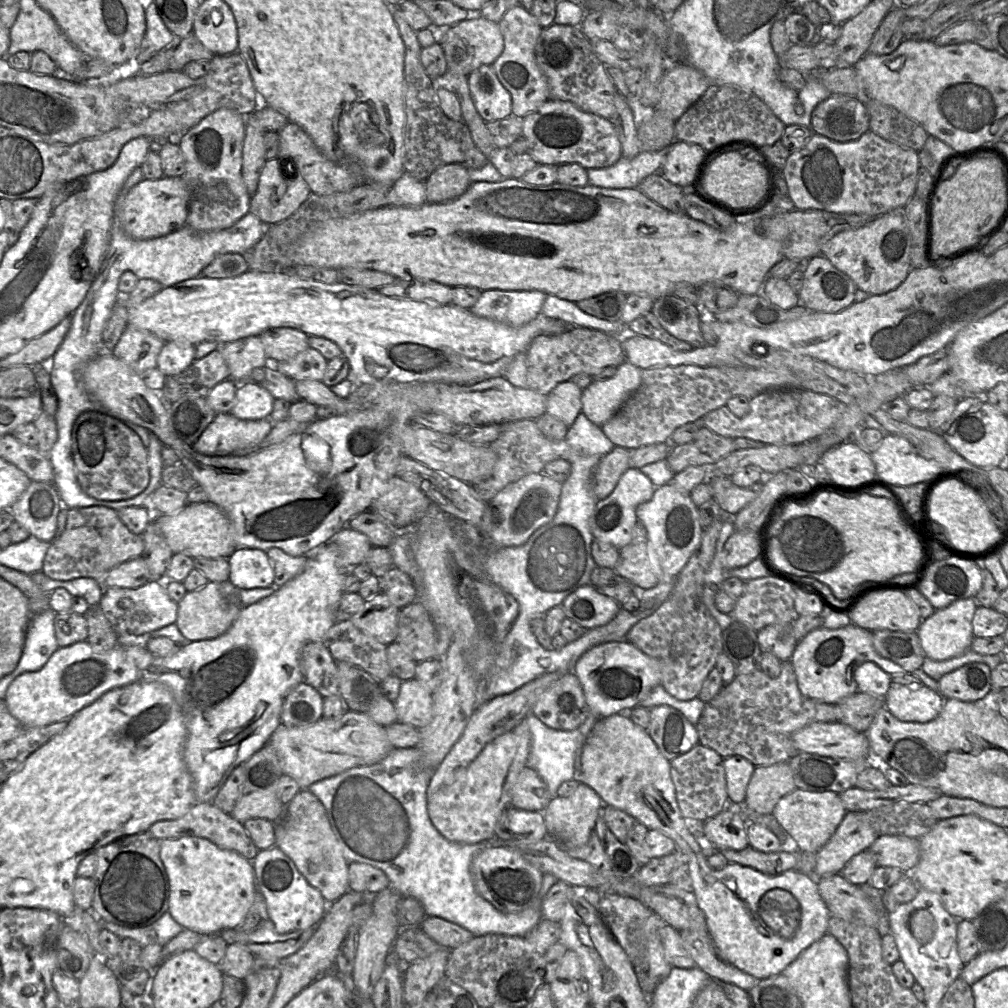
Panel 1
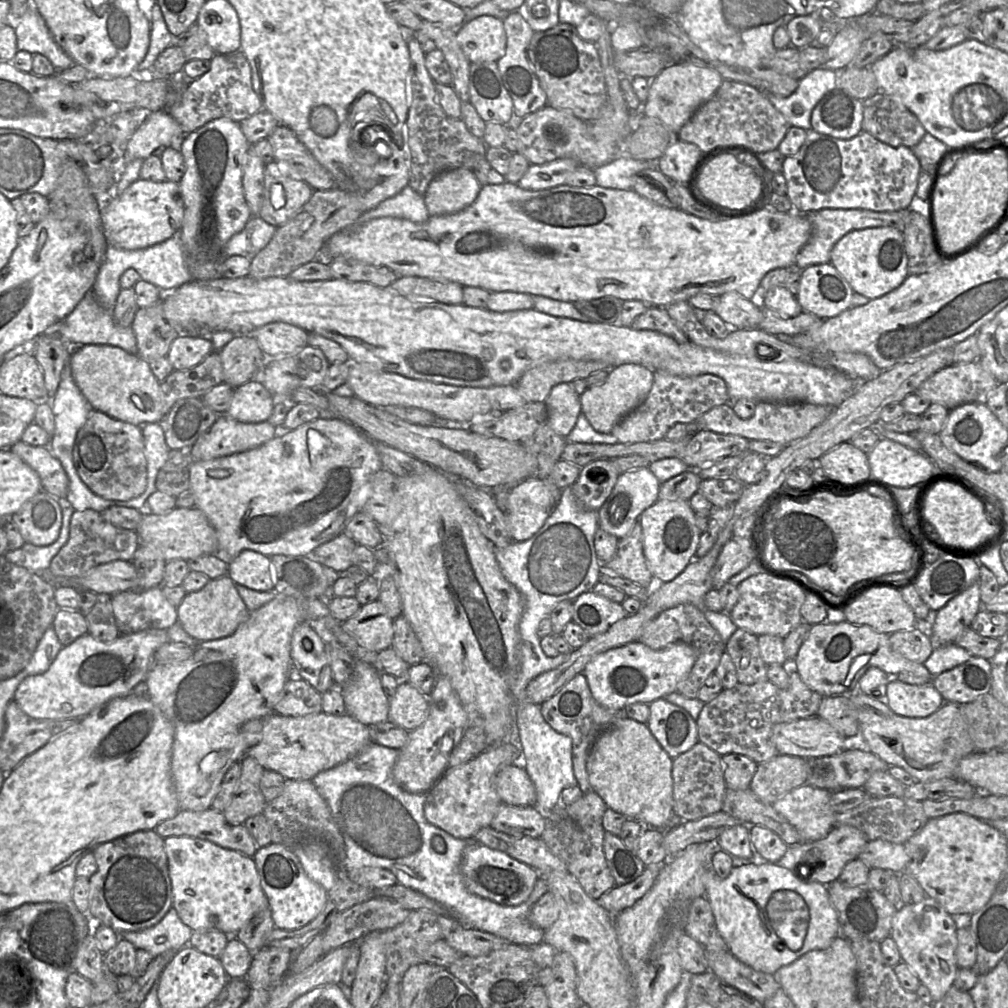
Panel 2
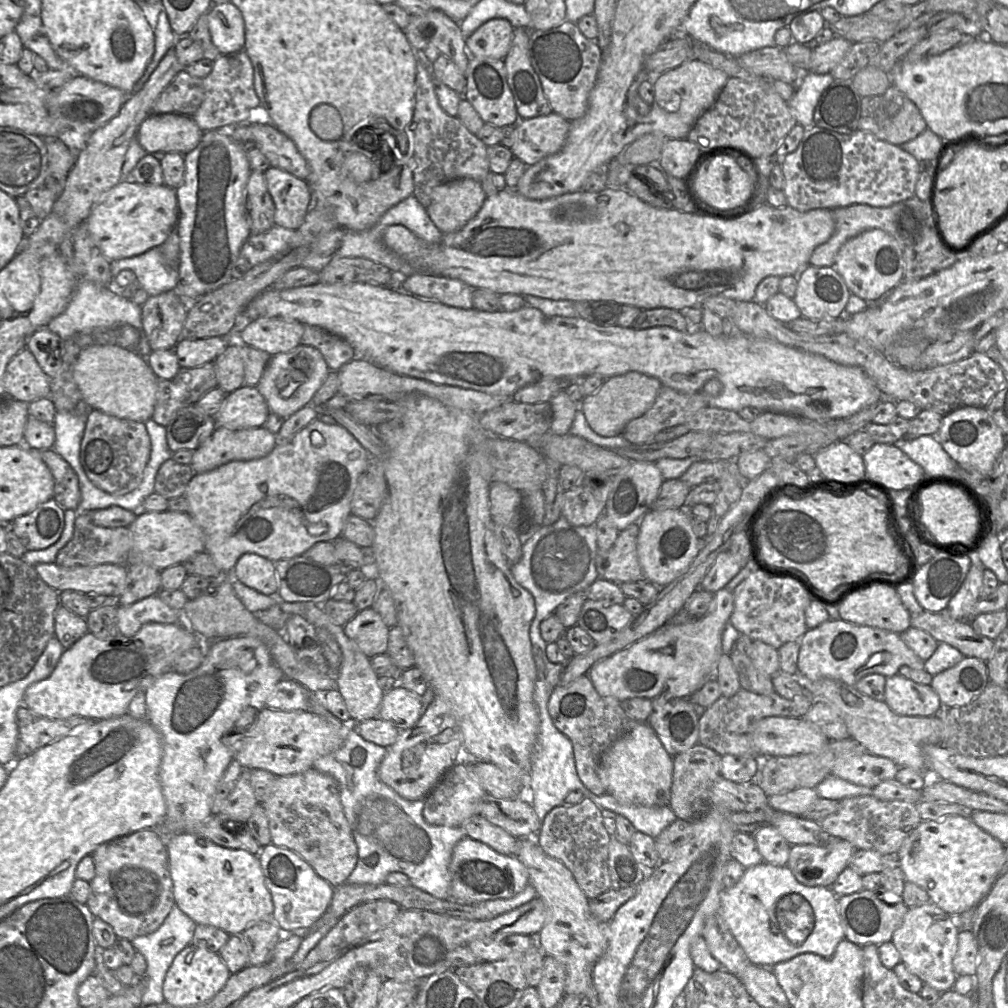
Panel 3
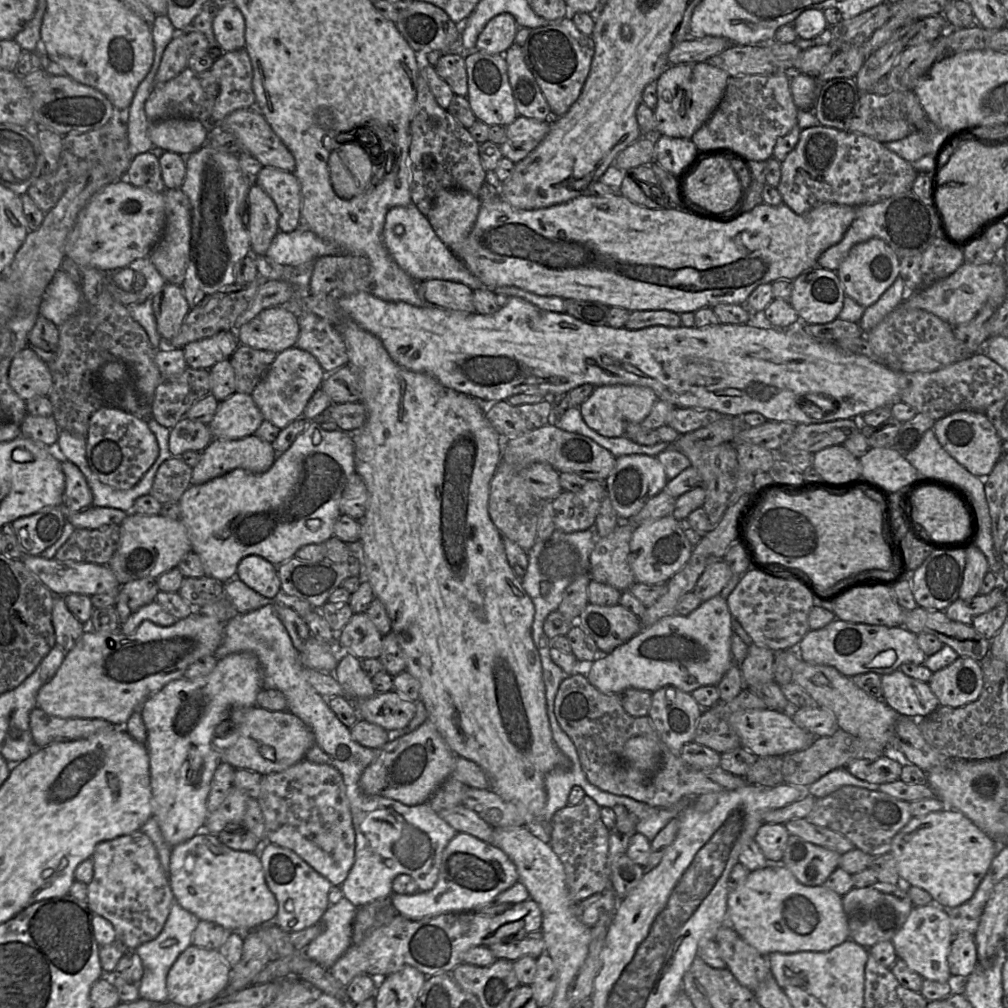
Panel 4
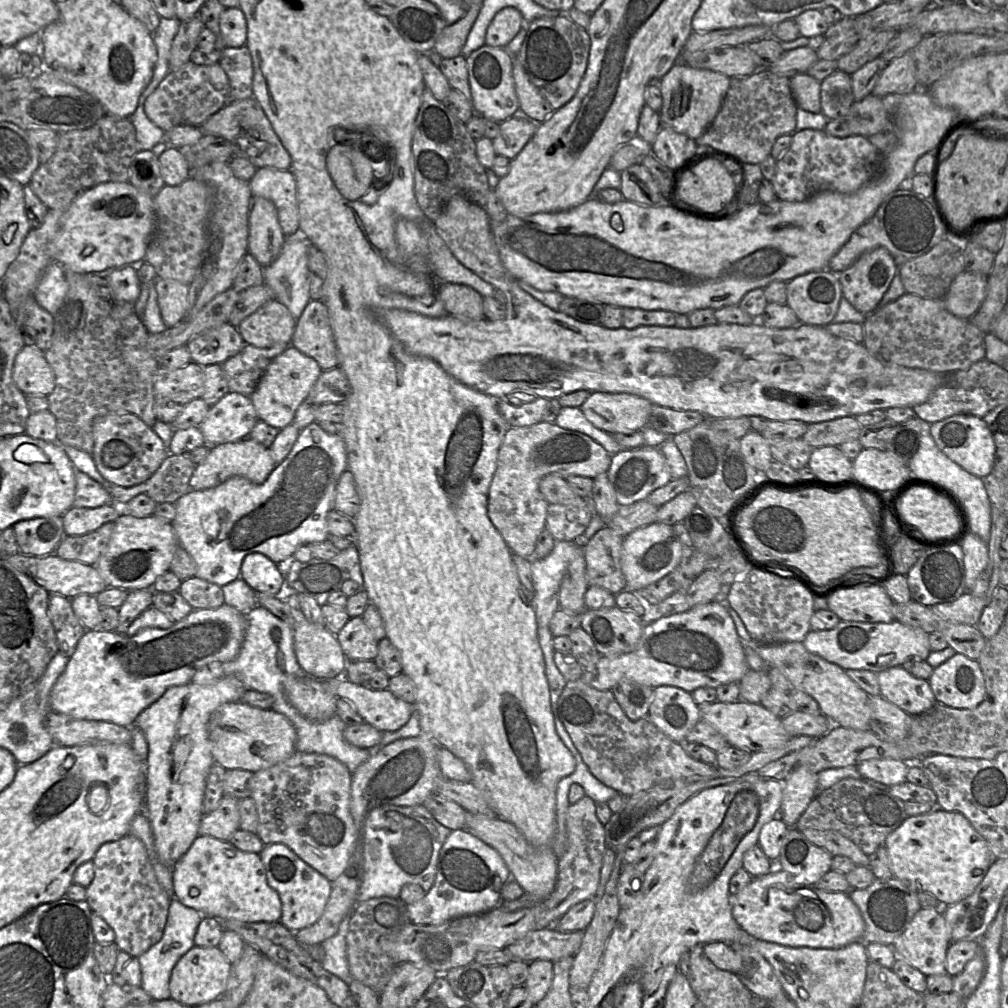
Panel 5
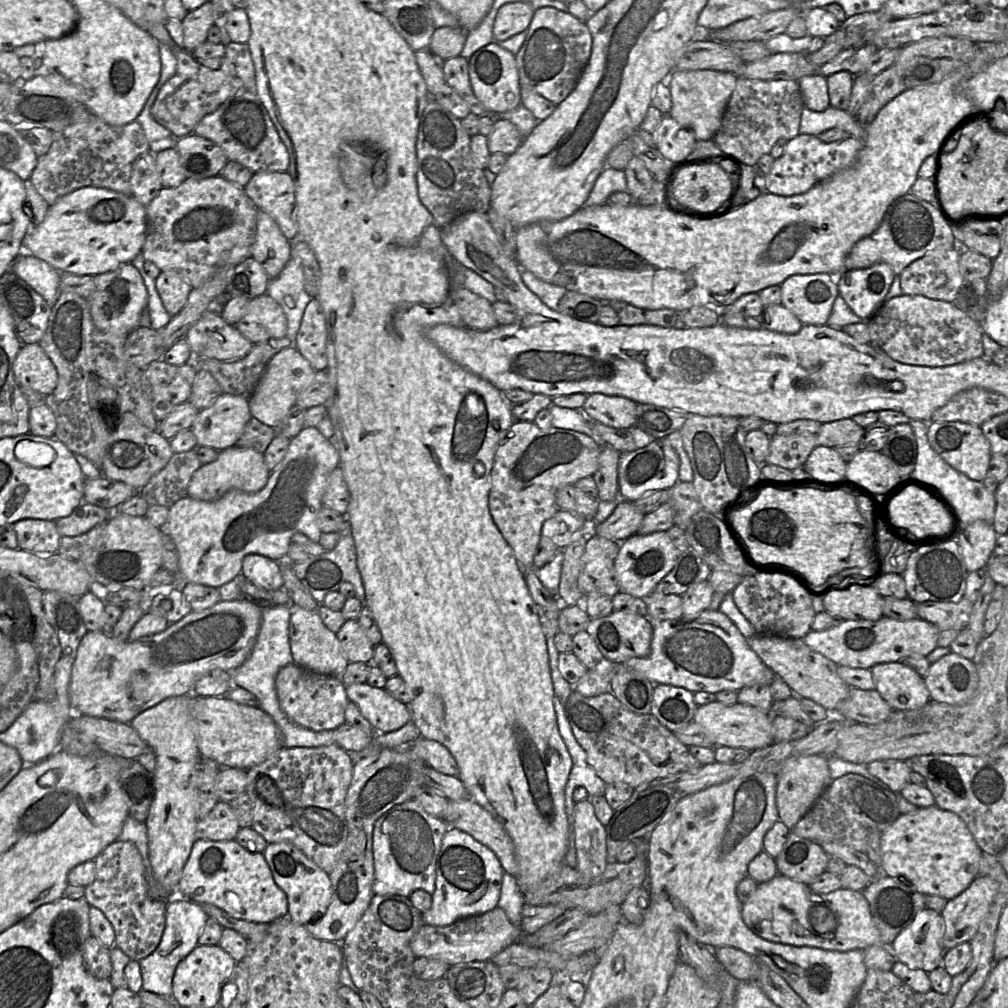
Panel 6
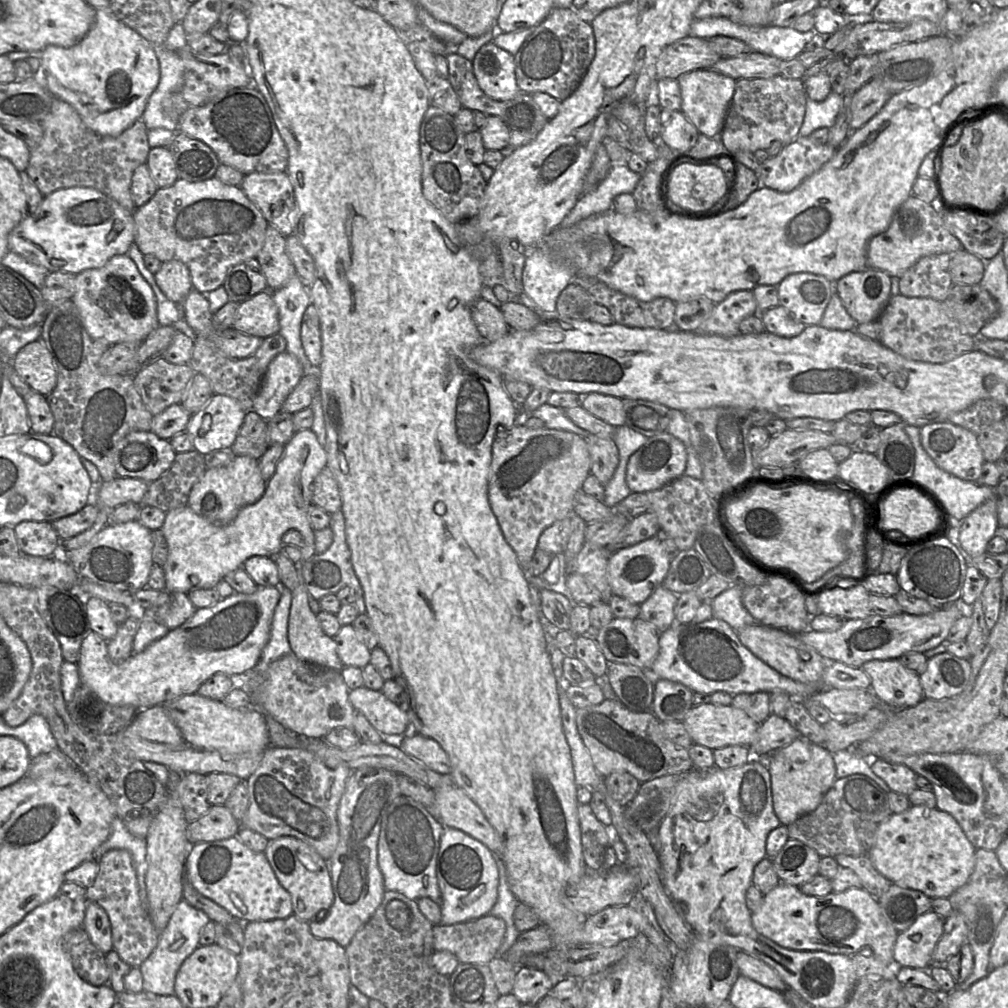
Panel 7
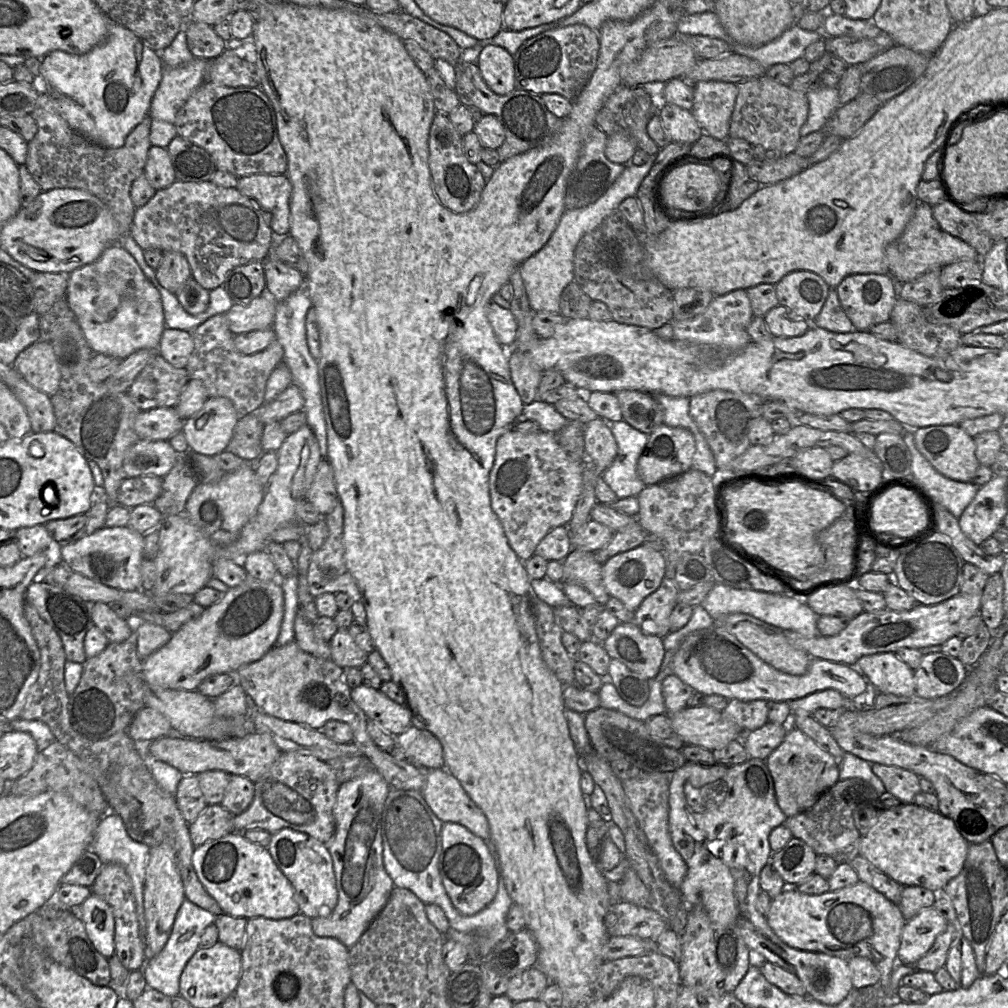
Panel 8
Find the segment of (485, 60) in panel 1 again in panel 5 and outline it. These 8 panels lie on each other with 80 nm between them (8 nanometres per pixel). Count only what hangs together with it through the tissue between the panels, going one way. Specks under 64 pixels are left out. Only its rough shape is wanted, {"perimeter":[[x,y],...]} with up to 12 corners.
{"perimeter":[[514,7],[499,10],[485,45],[504,48],[525,25]]}

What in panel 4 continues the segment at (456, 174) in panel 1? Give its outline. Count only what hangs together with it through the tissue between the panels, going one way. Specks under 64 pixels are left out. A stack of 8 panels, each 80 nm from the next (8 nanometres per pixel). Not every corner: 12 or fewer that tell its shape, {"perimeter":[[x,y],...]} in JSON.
{"perimeter":[[446,189],[426,216],[459,259],[481,204]]}

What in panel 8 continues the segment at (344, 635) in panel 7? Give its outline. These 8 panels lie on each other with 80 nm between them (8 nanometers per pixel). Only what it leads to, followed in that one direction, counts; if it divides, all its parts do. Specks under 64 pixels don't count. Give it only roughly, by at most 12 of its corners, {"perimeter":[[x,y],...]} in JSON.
{"perimeter":[[338,629],[330,659],[341,668],[361,668],[368,653],[348,629]]}

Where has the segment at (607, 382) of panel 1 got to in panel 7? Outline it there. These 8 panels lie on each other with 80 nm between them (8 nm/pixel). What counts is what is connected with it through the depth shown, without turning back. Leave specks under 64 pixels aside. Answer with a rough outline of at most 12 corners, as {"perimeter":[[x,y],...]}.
{"perimeter":[[589,393],[581,405],[612,426],[626,424],[623,400]]}

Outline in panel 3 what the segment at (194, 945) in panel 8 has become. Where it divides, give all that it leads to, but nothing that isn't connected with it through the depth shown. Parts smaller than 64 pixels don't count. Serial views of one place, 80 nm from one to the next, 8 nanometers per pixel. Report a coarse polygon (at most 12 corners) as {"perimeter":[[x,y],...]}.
{"perimeter":[[175,904],[155,932],[130,941],[147,964],[141,1006],[164,1002],[166,973],[197,924]]}

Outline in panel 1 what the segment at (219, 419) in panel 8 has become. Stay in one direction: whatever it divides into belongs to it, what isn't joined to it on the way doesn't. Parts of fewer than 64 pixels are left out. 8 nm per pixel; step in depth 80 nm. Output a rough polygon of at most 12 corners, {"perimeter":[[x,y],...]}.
{"perimeter":[[260,383],[239,384],[230,413],[269,418],[275,399]]}

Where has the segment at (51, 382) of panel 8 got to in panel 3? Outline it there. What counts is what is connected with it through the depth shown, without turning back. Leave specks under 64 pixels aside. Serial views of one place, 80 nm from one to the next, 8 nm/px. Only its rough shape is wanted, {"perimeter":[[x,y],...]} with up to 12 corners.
{"perimeter":[[24,348],[4,373],[7,397],[49,398],[51,379]]}

